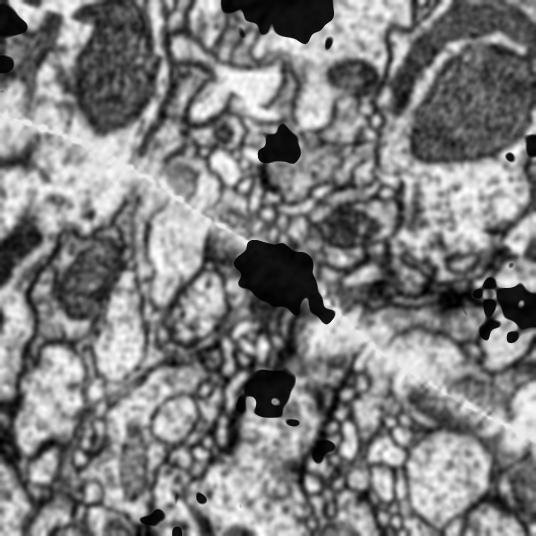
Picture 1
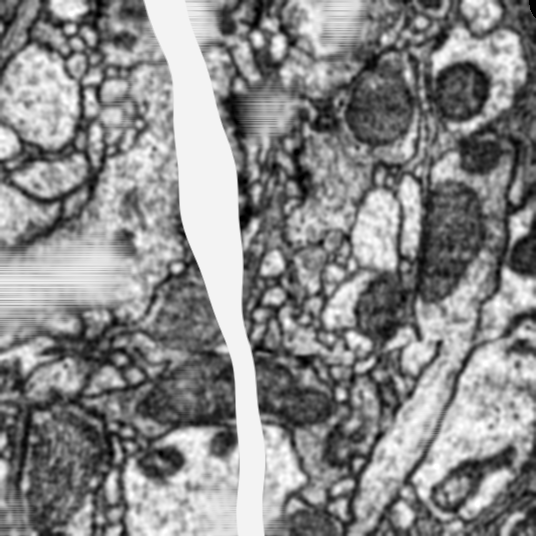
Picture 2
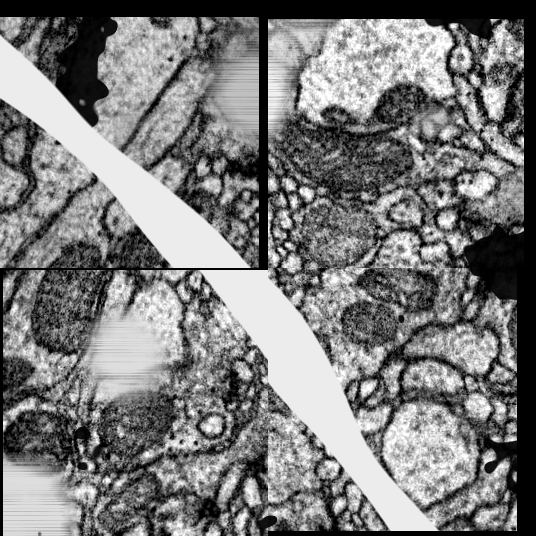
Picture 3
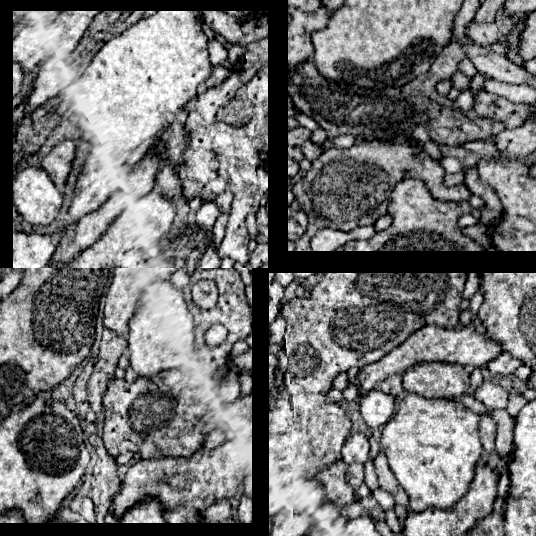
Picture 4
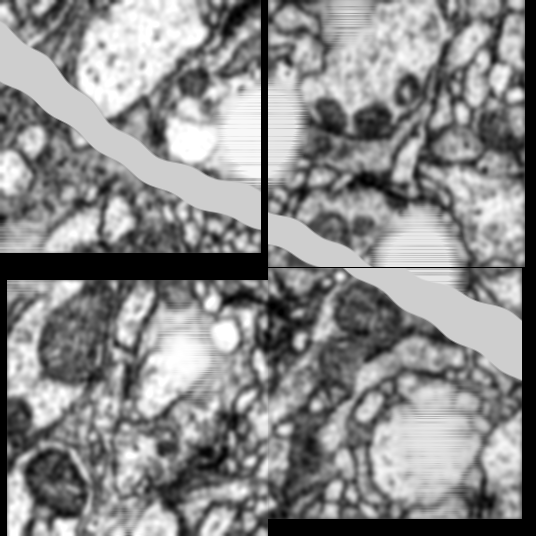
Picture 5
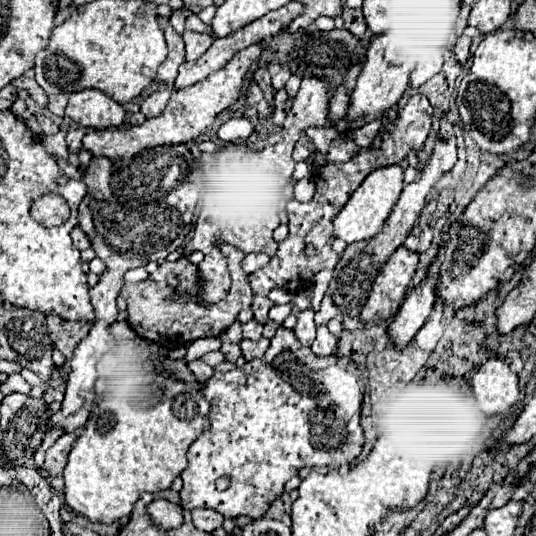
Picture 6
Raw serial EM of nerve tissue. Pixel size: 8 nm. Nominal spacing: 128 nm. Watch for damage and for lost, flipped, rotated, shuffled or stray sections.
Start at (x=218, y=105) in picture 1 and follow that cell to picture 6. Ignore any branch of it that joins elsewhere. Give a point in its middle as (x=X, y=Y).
(x=412, y=315)

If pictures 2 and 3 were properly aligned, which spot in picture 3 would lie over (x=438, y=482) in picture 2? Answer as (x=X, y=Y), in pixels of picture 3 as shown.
(x=163, y=34)

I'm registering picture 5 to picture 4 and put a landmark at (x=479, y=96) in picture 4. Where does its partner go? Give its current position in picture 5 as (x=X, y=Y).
(x=468, y=104)

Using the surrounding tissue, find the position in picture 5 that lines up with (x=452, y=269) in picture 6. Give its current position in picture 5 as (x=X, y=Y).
(x=83, y=323)

